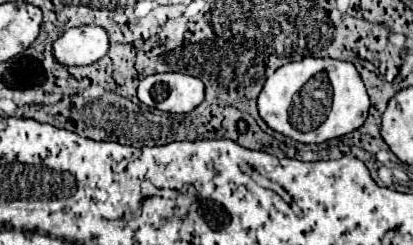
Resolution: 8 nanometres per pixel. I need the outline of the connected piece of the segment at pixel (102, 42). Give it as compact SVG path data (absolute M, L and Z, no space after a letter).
M81 25L67 29L53 45L57 61L63 65L91 65L109 49L109 35L99 25Z

